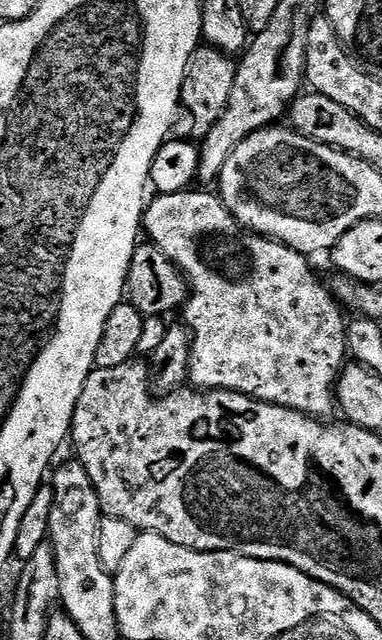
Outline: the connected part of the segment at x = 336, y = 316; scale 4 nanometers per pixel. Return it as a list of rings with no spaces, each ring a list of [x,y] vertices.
[[[184,191],[177,194],[160,193],[155,197],[156,201],[146,206],[143,214],[143,229],[149,236],[151,244],[155,245],[168,256],[168,259],[186,276],[189,286],[189,296],[186,305],[181,310],[182,320],[191,335],[191,372],[189,381],[194,388],[200,391],[208,389],[228,389],[234,393],[243,393],[246,397],[255,397],[259,401],[268,401],[281,407],[289,407],[293,411],[301,411],[309,417],[320,419],[330,418],[331,412],[336,412],[337,398],[335,384],[339,381],[339,375],[343,372],[343,366],[348,364],[349,350],[347,347],[347,325],[344,310],[332,297],[330,290],[315,278],[311,265],[306,256],[295,249],[283,244],[282,241],[274,241],[272,237],[263,237],[260,233],[250,233],[239,224],[239,220],[225,207],[225,203],[214,192],[195,193],[196,191]]]

